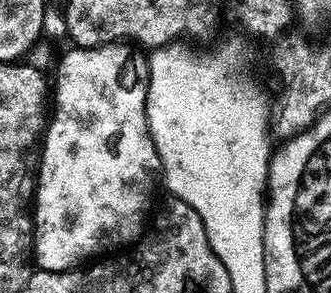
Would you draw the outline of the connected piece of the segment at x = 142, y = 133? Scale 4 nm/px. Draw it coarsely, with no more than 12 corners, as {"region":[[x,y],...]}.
{"region":[[74,47],[52,79],[32,259],[75,270],[148,227],[150,65]]}

